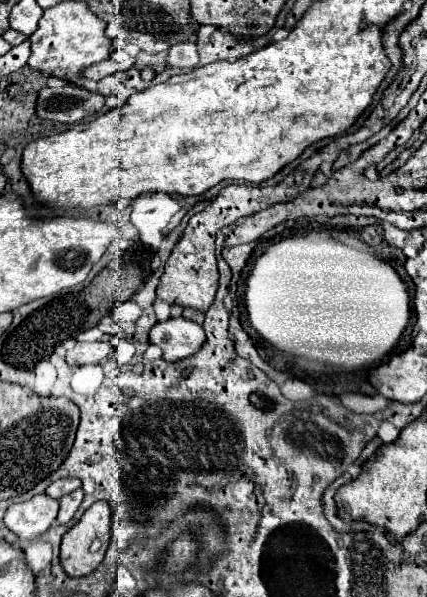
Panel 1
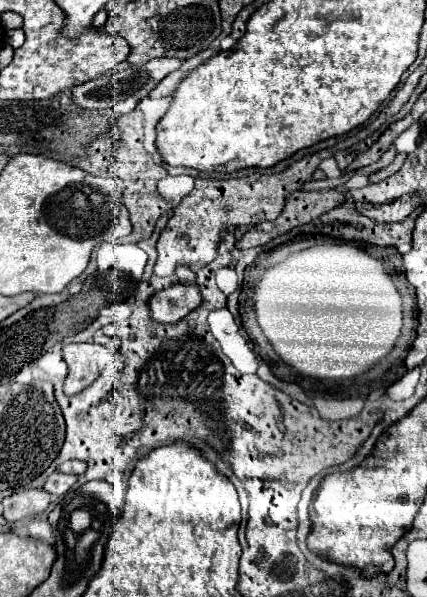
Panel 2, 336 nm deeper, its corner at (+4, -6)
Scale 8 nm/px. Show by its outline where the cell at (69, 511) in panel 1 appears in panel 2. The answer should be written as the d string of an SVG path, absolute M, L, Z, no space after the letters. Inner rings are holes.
M55 470L49 478L47 478L47 482L45 482L45 490L49 492L49 494L53 494L53 496L63 496L73 484L75 484L75 476L73 474L63 474L63 472L59 472L59 470Z

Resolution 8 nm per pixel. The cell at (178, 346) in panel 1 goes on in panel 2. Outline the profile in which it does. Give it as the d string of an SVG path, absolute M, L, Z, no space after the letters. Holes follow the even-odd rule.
M173 282L169 288L155 292L147 304L149 304L151 316L157 322L161 324L177 322L181 320L181 316L187 316L193 308L201 304L201 292L197 284Z

